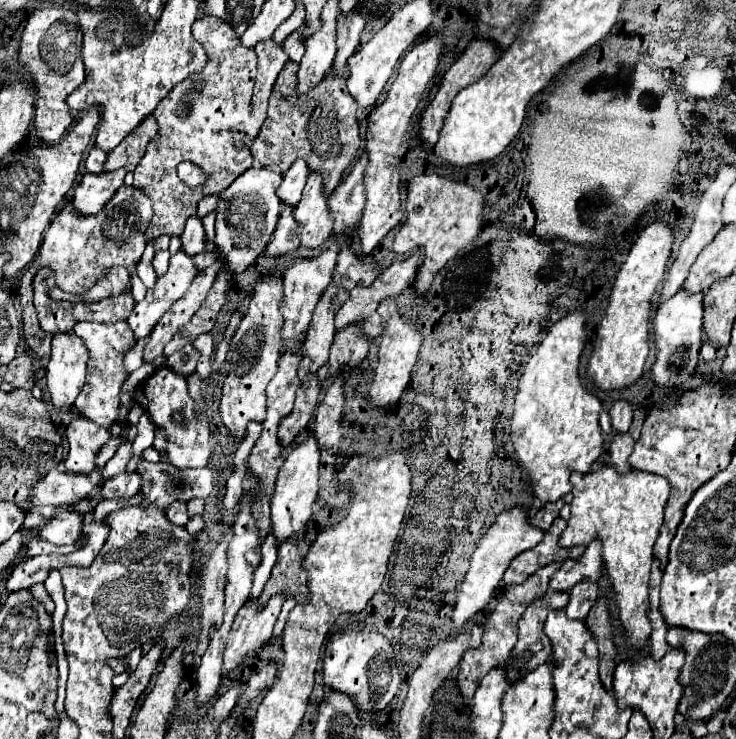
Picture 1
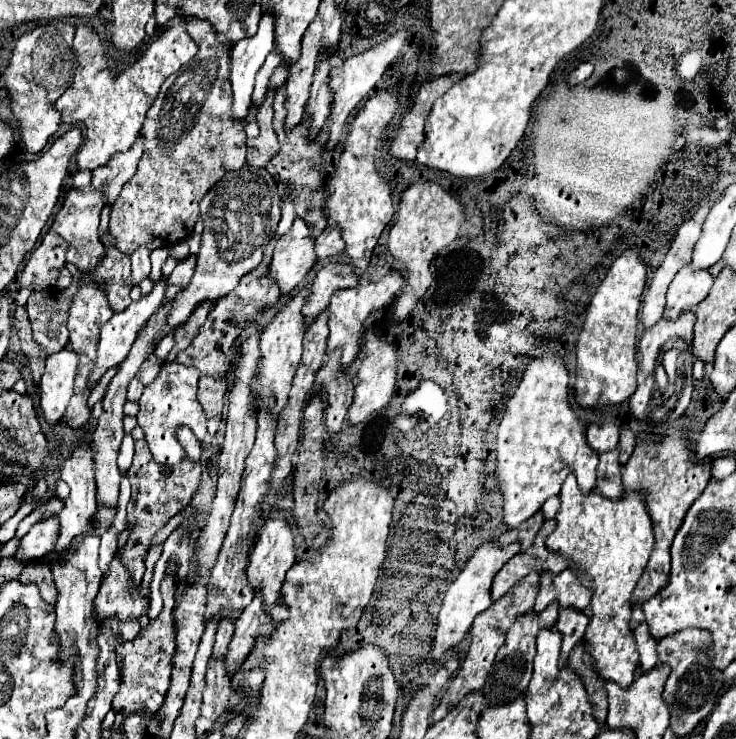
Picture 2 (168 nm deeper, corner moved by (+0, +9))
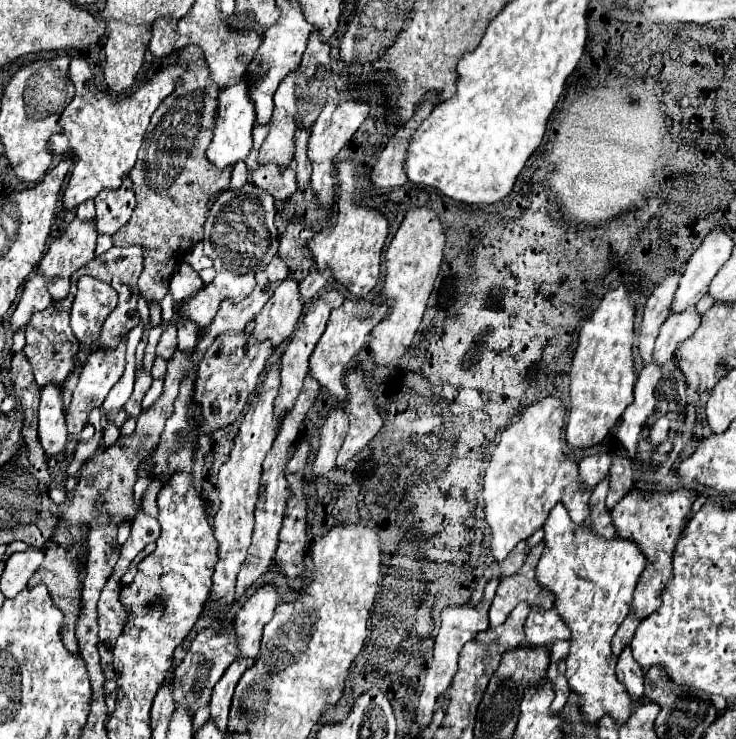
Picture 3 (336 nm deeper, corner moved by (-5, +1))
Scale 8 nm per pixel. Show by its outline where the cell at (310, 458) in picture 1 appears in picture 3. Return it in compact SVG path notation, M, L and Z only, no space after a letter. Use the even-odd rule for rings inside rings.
M268 583L258 587L252 597L240 607L234 619L234 627L240 641L240 657L256 657L260 653L262 629L274 617L278 601L278 589Z

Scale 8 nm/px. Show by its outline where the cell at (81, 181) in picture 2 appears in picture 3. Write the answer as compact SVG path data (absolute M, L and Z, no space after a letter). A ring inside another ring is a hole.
M89 199L80 204L76 209L76 216L82 220L95 218L95 203L93 199Z

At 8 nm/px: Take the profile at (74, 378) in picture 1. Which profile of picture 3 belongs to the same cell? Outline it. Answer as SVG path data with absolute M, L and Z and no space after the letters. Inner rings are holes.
M46 385L46 389L42 389L38 407L38 437L46 455L56 455L66 445L68 431L62 403L62 385Z

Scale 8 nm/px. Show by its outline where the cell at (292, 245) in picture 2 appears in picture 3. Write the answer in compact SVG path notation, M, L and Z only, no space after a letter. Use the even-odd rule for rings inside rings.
M286 277L282 285L278 285L270 301L264 305L264 309L256 315L256 339L270 339L272 347L280 345L284 339L292 335L302 309L304 307L300 299L298 281L290 281L290 277Z

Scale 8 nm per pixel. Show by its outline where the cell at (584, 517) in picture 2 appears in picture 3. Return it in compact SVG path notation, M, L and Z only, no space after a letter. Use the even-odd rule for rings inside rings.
M560 503L552 509L548 521L544 523L544 531L546 531L546 537L544 537L546 547L536 567L536 581L556 595L554 607L572 629L572 647L566 657L566 677L568 677L570 689L580 695L580 709L586 721L596 723L600 717L610 713L616 721L622 723L632 713L632 699L630 699L630 693L626 693L626 687L622 687L622 681L618 681L618 675L616 675L618 657L614 655L610 643L618 625L630 613L632 593L638 585L638 577L646 569L646 555L642 553L642 549L638 549L638 545L634 545L634 541L626 541L618 535L614 539L606 539L600 533L596 533L592 525L588 523L578 525L570 521L570 515L566 513L566 505L560 505Z

